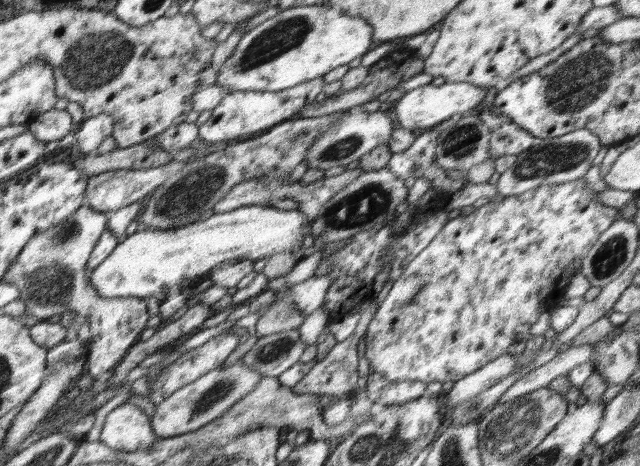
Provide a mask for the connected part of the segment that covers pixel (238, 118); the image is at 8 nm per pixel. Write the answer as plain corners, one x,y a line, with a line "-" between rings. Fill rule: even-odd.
323,77
282,91
237,91
228,94
213,109
208,121
198,128
198,137
207,143
214,144
235,139
241,135
251,135
269,127
273,128
273,125
277,126
277,123
281,124
281,121
285,122
285,119
298,115
305,106
313,103
315,97
321,93
321,87
323,87

